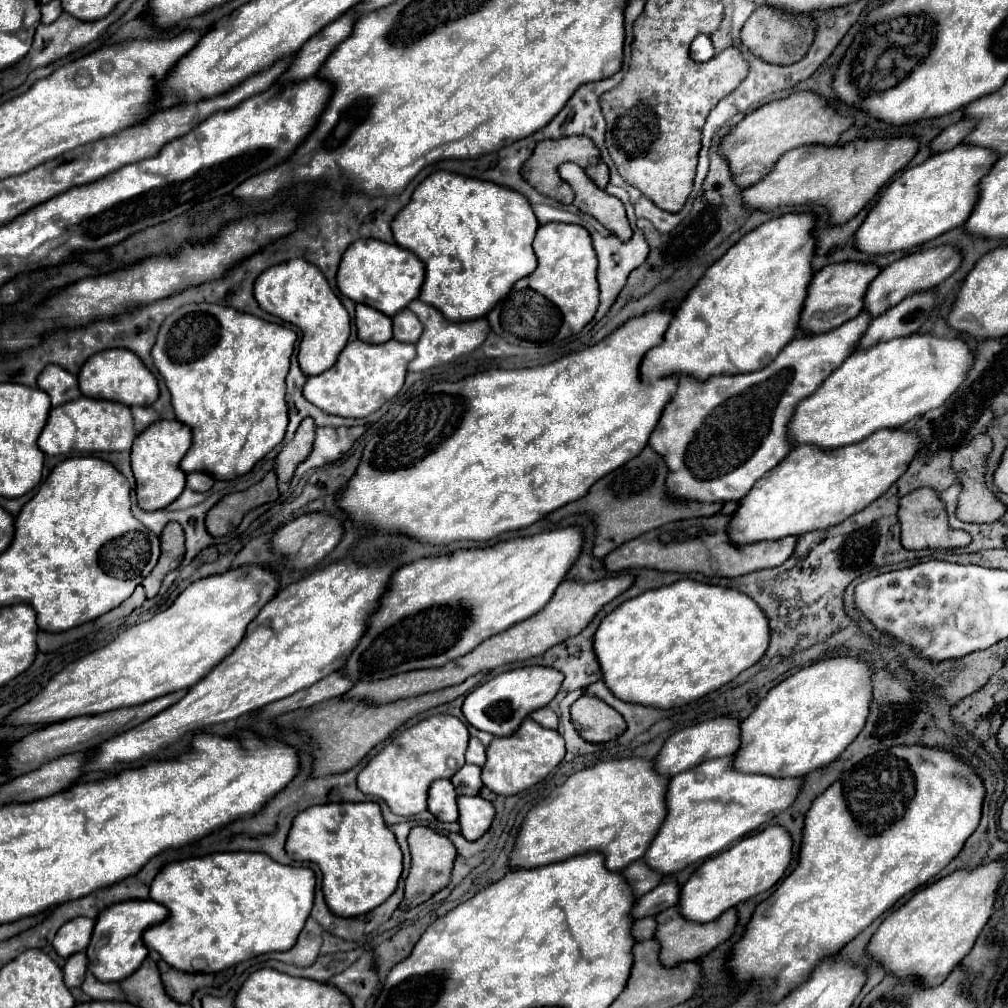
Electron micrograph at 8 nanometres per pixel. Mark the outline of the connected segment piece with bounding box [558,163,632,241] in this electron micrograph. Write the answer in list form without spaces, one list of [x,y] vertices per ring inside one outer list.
[[[576,163],[560,165],[558,173],[574,189],[574,193],[576,193],[574,207],[576,209],[598,219],[620,241],[628,241],[632,237],[632,229],[628,225],[626,211],[624,211],[624,205],[620,199],[598,189]]]

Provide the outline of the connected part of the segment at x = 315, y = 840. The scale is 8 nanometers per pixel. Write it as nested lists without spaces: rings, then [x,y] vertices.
[[[374,801],[328,803],[308,807],[306,811],[298,813],[292,823],[292,829],[286,839],[286,853],[294,861],[312,861],[320,867],[324,875],[322,891],[326,905],[338,917],[358,917],[362,913],[368,913],[370,909],[376,909],[386,901],[386,897],[394,893],[398,879],[402,875],[402,851],[396,843],[394,833],[386,827],[378,803]]]

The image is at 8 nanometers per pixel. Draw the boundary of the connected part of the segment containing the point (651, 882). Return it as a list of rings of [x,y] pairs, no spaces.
[[[638,859],[638,861],[630,863],[630,865],[622,871],[622,875],[624,875],[626,881],[632,885],[636,897],[642,897],[644,893],[648,893],[650,889],[654,889],[654,887],[662,881],[662,875],[660,875],[658,871],[650,869],[650,867],[644,863],[644,859]]]

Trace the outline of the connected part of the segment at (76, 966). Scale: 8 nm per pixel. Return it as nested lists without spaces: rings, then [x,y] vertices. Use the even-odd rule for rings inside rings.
[[[84,951],[80,953],[74,953],[68,961],[66,961],[66,967],[64,967],[64,983],[68,989],[74,989],[74,987],[80,987],[84,977],[86,977],[86,971],[88,971],[88,957]]]

